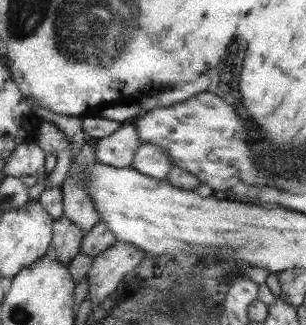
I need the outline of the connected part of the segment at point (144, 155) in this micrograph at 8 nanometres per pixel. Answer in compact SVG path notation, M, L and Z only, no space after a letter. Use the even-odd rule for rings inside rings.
M143 144L135 157L134 167L161 181L168 179L175 167L175 160L168 151L165 151L163 146Z

